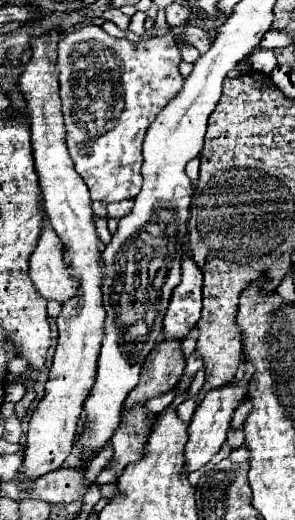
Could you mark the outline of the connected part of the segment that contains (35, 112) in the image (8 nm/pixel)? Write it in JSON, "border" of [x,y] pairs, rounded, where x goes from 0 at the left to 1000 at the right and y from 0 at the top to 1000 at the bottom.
{"border":[[[169,62],[108,81],[108,112],[81,127],[81,142],[68,146],[68,177],[95,204],[102,223],[102,273],[115,288],[122,335],[136,342],[142,381],[156,415],[210,458],[224,477],[224,508],[237,527],[271,535],[264,573],[244,573],[210,588],[210,600],[190,615],[197,623],[197,665],[183,681],[183,696],[163,719],[156,754],[129,773],[88,835],[88,865],[75,877],[75,900],[61,923],[75,938],[95,938],[102,927],[142,919],[163,908],[210,900],[237,865],[251,862],[264,835],[264,808],[278,800],[278,781],[292,762],[312,750],[325,727],[325,692],[332,673],[353,650],[353,588],[346,588],[346,485],[339,462],[325,450],[325,435],[305,404],[305,369],[278,342],[258,335],[251,315],[237,312],[224,273],[217,273],[217,242],[203,215],[203,185],[197,185],[197,131],[190,131],[190,92],[203,81],[197,62]]]}

